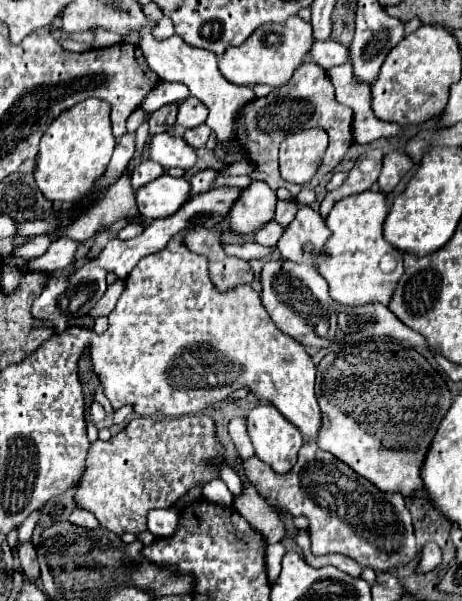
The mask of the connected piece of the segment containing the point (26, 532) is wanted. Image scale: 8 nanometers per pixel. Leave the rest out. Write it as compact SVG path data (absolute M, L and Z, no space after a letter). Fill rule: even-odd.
M36 510L32 514L30 514L28 518L22 523L22 525L17 529L18 545L31 539L33 530L39 518L40 518L40 512Z

